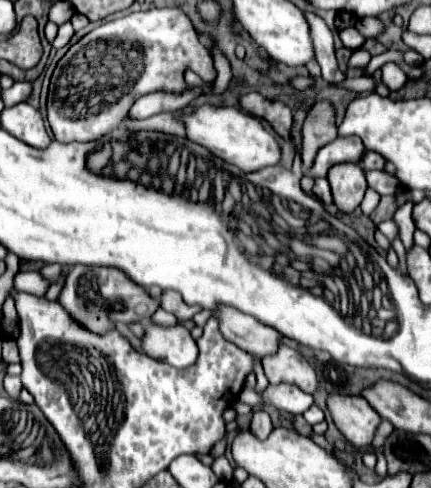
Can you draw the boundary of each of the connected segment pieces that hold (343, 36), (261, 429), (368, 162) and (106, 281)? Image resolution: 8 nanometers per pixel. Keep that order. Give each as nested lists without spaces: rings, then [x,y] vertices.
[[[350,26],[350,28],[346,28],[346,30],[340,32],[340,40],[342,40],[342,44],[344,44],[346,48],[350,48],[350,50],[358,50],[358,48],[364,44],[366,38],[364,38],[354,26]]]
[[[254,410],[254,418],[252,418],[250,428],[258,438],[266,438],[268,432],[272,432],[272,422],[270,422],[268,412],[266,410]]]
[[[366,152],[364,154],[364,158],[362,158],[362,168],[364,170],[384,170],[384,166],[386,166],[386,158],[382,158],[378,152]]]
[[[76,264],[70,268],[66,276],[66,286],[60,296],[60,304],[70,312],[70,316],[74,316],[74,320],[78,320],[82,326],[98,334],[112,330],[116,320],[124,324],[148,320],[158,308],[158,300],[150,298],[146,288],[132,282],[122,270],[106,266],[84,266],[84,264]]]

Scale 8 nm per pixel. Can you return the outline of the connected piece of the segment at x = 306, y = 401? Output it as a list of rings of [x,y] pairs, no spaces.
[[[294,384],[268,386],[264,394],[256,394],[254,388],[242,390],[240,400],[250,404],[252,408],[258,408],[258,404],[270,404],[292,414],[304,414],[312,406],[312,394],[298,390]]]

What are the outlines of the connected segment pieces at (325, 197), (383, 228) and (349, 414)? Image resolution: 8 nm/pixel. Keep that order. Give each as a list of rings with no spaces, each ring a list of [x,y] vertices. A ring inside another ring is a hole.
[[[316,178],[312,192],[322,204],[332,204],[332,192],[330,192],[330,184],[326,178]]]
[[[386,220],[386,222],[380,222],[378,226],[376,226],[390,242],[398,236],[398,226],[396,226],[396,222],[394,220]]]
[[[328,394],[326,406],[336,428],[344,434],[348,442],[358,448],[372,444],[374,430],[380,424],[380,416],[374,412],[374,408],[370,408],[370,404],[362,396]]]

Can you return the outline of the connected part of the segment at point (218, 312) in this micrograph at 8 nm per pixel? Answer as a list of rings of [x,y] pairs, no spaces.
[[[220,306],[214,310],[214,316],[218,318],[220,332],[226,340],[234,342],[238,348],[256,354],[258,358],[276,352],[280,344],[280,334],[258,322],[256,318],[232,308],[232,306]]]

